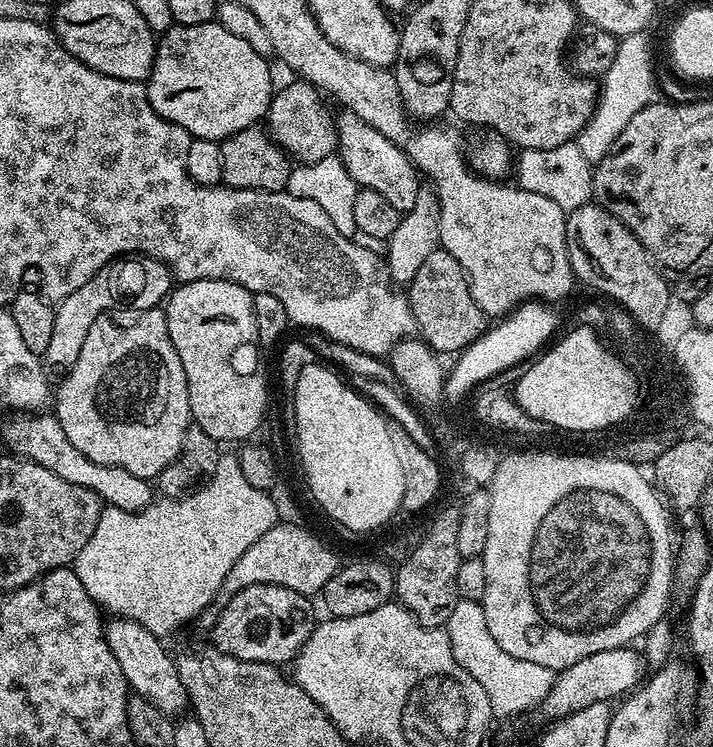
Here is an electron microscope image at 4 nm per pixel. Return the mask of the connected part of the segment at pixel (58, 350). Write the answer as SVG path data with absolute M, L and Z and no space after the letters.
M129 254L102 266L86 286L78 286L74 294L55 305L54 330L42 354L45 372L52 378L67 376L74 362L78 362L78 354L82 351L82 342L86 342L86 334L90 334L90 326L94 326L99 316L111 313L111 308L133 308L131 311L136 314L159 308L167 301L173 287L171 270L153 256Z

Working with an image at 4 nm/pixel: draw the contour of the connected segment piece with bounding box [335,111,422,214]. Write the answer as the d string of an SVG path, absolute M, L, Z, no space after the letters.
M345 111L340 115L335 117L338 155L350 178L354 178L360 188L369 188L382 194L384 201L394 210L402 214L414 210L422 180L405 152L397 144L390 142L390 138L378 134L374 126L362 122L362 118L358 118L353 112Z

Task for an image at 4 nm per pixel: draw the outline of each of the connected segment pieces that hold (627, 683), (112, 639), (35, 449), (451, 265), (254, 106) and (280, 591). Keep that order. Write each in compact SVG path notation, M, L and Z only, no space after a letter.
M629 646L602 650L598 654L590 654L590 658L582 658L574 662L574 666L564 668L550 686L550 694L546 694L539 711L544 712L548 722L555 722L586 706L594 706L594 702L612 702L631 693L641 683L645 675L644 668L646 669L641 653L637 649L635 652L634 649L635 647Z
M112 618L105 623L104 637L110 646L110 654L118 658L118 666L122 666L122 674L126 678L129 689L135 695L151 702L168 717L175 717L175 712L189 707L188 691L182 686L182 678L178 678L178 670L173 653L163 648L161 637L150 634L146 626L138 626L138 622L123 618Z
M16 414L4 424L4 444L9 453L17 457L33 460L38 466L46 466L46 470L54 470L58 478L65 482L74 482L74 486L86 486L86 490L94 490L107 507L141 512L154 499L154 488L149 481L138 478L138 474L130 474L130 470L122 470L118 466L106 466L86 458L70 438L62 430L55 415L48 414Z
M437 250L428 255L418 274L414 274L414 278L407 284L406 295L414 314L419 339L438 354L463 352L490 327L489 317L484 315L470 294L462 266L458 266L455 258L446 251Z
M173 24L156 41L156 57L146 81L148 101L162 119L182 126L189 136L222 142L267 117L274 91L268 63L221 24Z
M246 586L241 592L234 594L234 598L230 598L225 608L221 608L216 623L210 629L211 643L222 654L230 654L239 660L287 665L295 661L300 647L312 633L312 603L309 597L294 590L286 590L286 586Z

